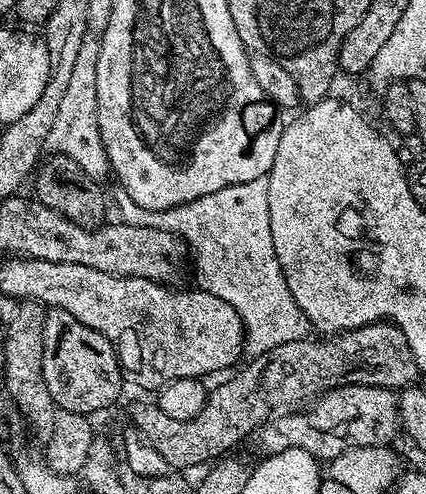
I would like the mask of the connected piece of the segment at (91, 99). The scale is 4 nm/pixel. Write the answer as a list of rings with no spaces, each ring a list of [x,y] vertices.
[[[86,34],[83,45],[79,45],[79,54],[75,56],[75,66],[71,68],[71,78],[67,85],[65,96],[59,105],[55,122],[51,124],[51,133],[47,133],[45,151],[71,157],[87,177],[95,182],[104,184],[105,178],[110,178],[111,168],[107,149],[99,133],[99,113],[97,112],[97,98],[95,97],[95,68],[99,66],[100,38],[96,34]]]

